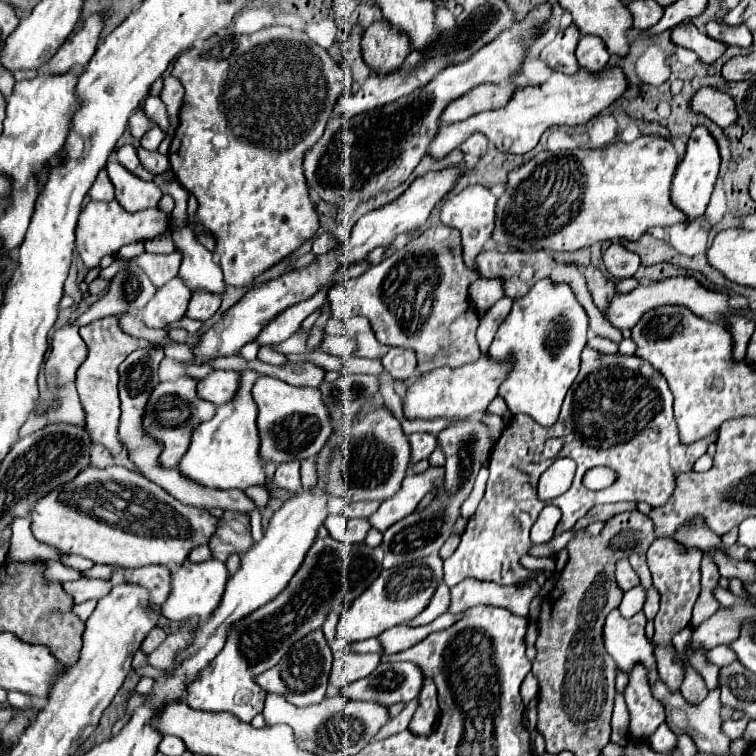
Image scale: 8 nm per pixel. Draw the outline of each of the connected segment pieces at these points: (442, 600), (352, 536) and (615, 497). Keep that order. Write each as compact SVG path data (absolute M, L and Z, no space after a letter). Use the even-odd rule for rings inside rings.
M441 583L431 599L431 603L427 605L425 611L421 611L411 625L425 625L425 623L431 623L433 619L437 619L439 615L443 615L447 611L447 607L451 605L451 599L449 599L449 587L445 583Z
M331 515L327 521L325 521L325 527L329 531L329 535L337 541L345 541L345 543L357 543L357 525L353 529L353 523L347 521L345 517L341 515Z
M585 347L581 371L567 391L555 425L539 427L529 415L513 415L495 443L489 457L491 475L485 495L469 519L457 551L445 559L445 583L451 587L465 577L473 577L510 586L537 579L543 575L543 569L525 569L519 559L535 547L529 529L547 503L563 511L557 535L573 529L599 503L645 501L651 507L661 507L675 491L675 475L693 471L695 461L707 451L711 441L715 441L713 435L691 445L679 443L673 421L673 395L663 375L651 363L637 355L601 355ZM557 457L571 457L577 463L575 479L561 497L541 501L537 497L539 477ZM595 465L611 467L617 473L617 483L601 491L585 489L581 485L583 473Z

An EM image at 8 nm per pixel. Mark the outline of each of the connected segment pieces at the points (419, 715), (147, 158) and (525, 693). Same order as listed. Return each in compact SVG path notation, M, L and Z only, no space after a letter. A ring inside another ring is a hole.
M431 679L423 681L423 689L419 693L419 707L409 723L409 731L413 735L429 735L433 731L435 721L439 715L439 705L437 705L437 691Z
M142 147L137 149L137 154L143 167L155 176L170 169L169 158L166 155L161 155L157 151L149 151Z
M529 673L521 685L521 697L523 697L523 703L527 705L539 691L539 683L537 683L537 677L533 673Z

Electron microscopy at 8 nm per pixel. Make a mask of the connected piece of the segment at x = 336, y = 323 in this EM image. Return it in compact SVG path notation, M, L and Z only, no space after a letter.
M351 317L351 319L329 319L323 327L323 335L347 335L355 343L357 357L367 359L381 359L391 347L381 345L379 339L375 339L375 333L371 331L371 325L363 317Z

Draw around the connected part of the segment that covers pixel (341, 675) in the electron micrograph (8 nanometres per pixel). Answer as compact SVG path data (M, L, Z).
M343 651L341 655L333 655L333 669L329 675L329 683L333 687L343 687L353 683L355 679L367 677L377 665L379 665L379 655L377 653L367 653L367 655L355 655L351 651Z

